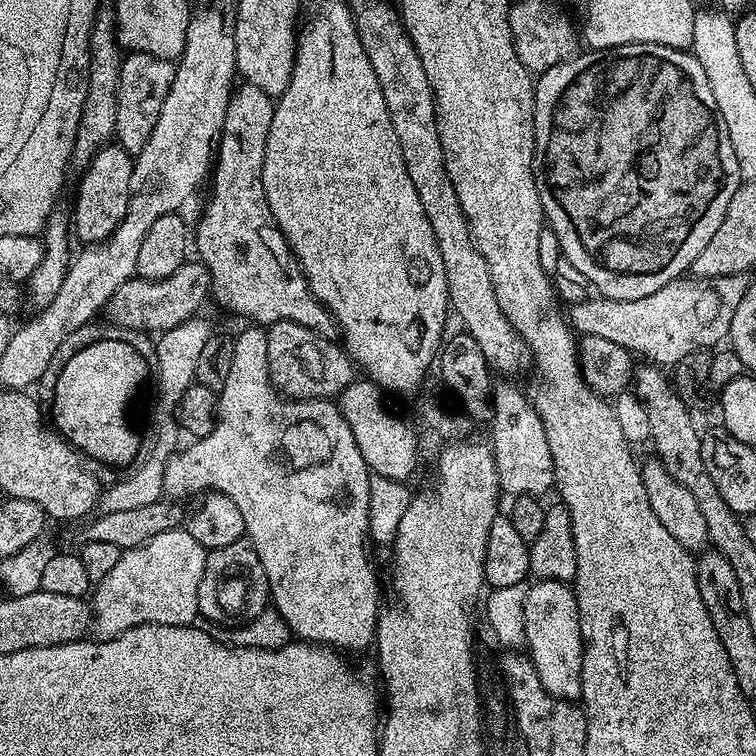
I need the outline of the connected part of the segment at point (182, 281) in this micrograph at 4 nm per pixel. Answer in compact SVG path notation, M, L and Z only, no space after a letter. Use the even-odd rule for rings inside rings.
M189 259L170 278L161 280L142 280L133 278L126 281L108 299L106 316L109 316L120 328L133 328L136 332L153 332L159 334L166 330L174 330L182 322L193 319L196 312L209 299L212 291L212 279L199 259Z

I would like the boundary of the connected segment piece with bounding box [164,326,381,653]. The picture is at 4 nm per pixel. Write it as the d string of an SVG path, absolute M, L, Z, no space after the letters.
M248 326L245 332L235 333L234 359L230 366L230 375L226 381L226 386L222 386L222 390L218 393L214 430L210 430L210 434L193 439L188 452L182 453L183 451L181 451L179 454L174 454L166 462L164 467L164 496L180 502L185 499L183 496L190 495L192 491L200 494L205 490L213 490L226 494L230 498L230 502L234 502L234 506L238 506L238 511L242 513L247 543L251 544L252 549L258 554L258 558L262 562L262 570L266 570L271 603L276 611L279 612L280 618L288 623L289 633L300 642L331 646L337 650L343 650L345 653L356 652L359 648L364 648L367 644L369 647L373 643L376 635L376 617L378 609L381 607L380 600L376 597L378 592L376 572L372 569L371 558L368 557L370 544L370 533L368 531L370 473L366 462L362 458L362 453L358 451L358 442L354 442L354 434L350 434L350 426L346 426L339 407L331 399L313 399L310 404L310 407L312 407L312 420L300 420L300 412L296 409L299 408L297 401L285 398L272 385L268 359L266 358L267 341L267 331L260 326Z

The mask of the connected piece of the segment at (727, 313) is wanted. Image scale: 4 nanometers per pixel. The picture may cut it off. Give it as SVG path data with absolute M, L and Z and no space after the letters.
M705 276L671 280L662 290L646 294L637 300L605 300L585 298L577 300L567 309L566 319L572 331L580 336L607 338L618 346L657 366L674 366L686 354L711 349L727 337L734 310L746 294L749 277Z

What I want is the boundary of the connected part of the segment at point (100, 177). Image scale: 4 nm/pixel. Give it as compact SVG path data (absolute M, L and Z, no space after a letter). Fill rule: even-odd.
M109 142L98 150L98 154L94 154L88 167L83 169L81 176L84 177L76 192L76 216L74 212L74 236L81 245L100 243L114 231L118 222L122 222L122 218L126 218L133 159L133 153L115 142Z

